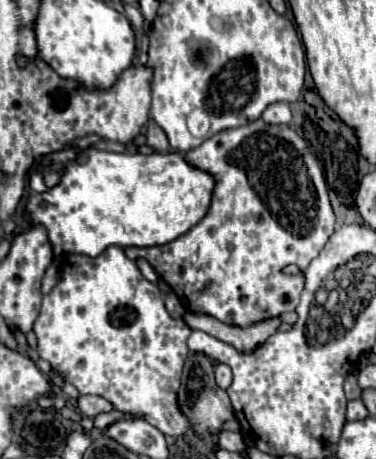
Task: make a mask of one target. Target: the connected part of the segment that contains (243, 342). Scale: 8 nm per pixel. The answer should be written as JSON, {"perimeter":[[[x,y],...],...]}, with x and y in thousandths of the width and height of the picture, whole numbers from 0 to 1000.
{"perimeter":[[[492,680],[487,697],[508,719],[540,719],[556,732],[620,754],[636,767],[662,767],[662,763],[689,758],[721,728],[737,723],[737,710],[747,706],[742,693],[710,693],[657,715],[636,715],[636,710],[604,710],[572,697],[566,688],[519,684],[519,680]]]}

